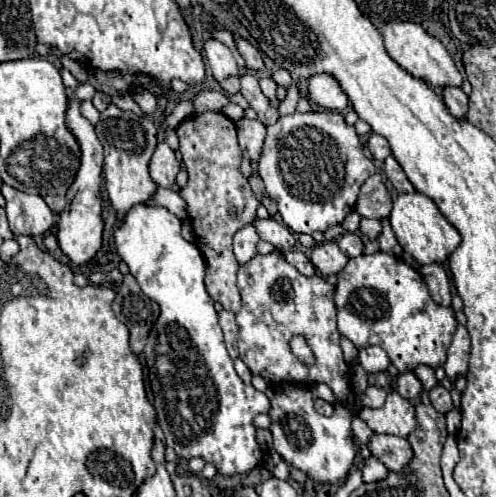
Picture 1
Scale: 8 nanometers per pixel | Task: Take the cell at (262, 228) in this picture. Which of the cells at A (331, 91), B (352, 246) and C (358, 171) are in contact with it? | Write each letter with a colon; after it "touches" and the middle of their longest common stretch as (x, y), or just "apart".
A: apart
B: apart
C: touches (289, 229)

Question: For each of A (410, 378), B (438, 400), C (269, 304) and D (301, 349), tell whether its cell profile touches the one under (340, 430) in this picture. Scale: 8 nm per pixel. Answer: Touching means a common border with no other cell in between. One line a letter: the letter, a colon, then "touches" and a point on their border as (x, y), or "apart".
A: apart
B: apart
C: touches (292, 383)
D: apart

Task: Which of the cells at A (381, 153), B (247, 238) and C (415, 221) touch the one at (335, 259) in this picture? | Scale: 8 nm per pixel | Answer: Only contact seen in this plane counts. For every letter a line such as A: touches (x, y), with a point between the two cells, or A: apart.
A: apart
B: apart
C: apart

